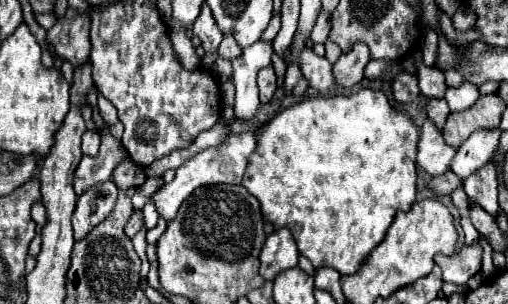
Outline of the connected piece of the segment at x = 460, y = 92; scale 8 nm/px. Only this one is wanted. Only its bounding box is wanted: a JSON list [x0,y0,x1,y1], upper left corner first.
[447,82,479,112]

